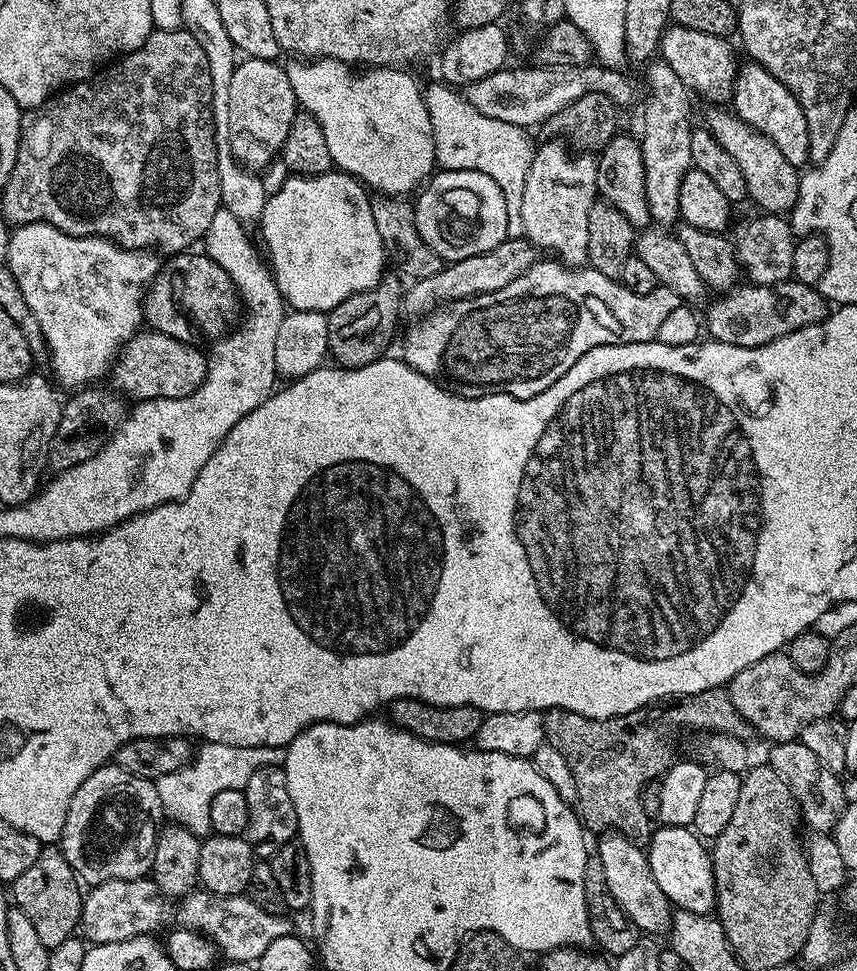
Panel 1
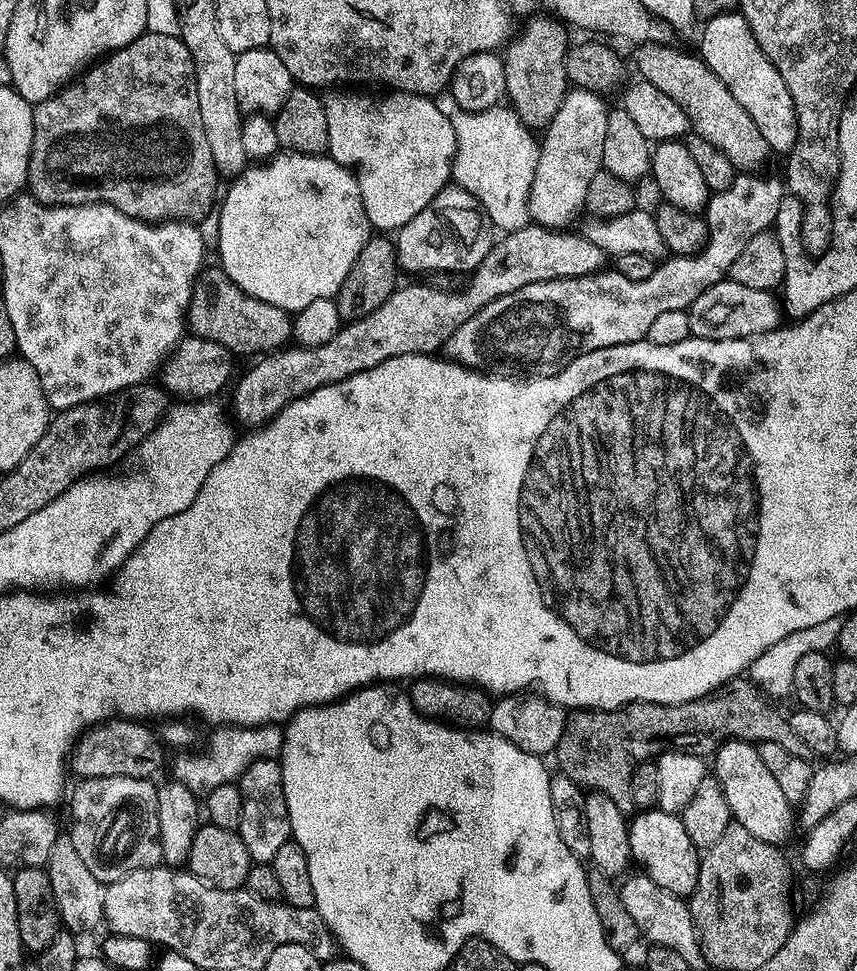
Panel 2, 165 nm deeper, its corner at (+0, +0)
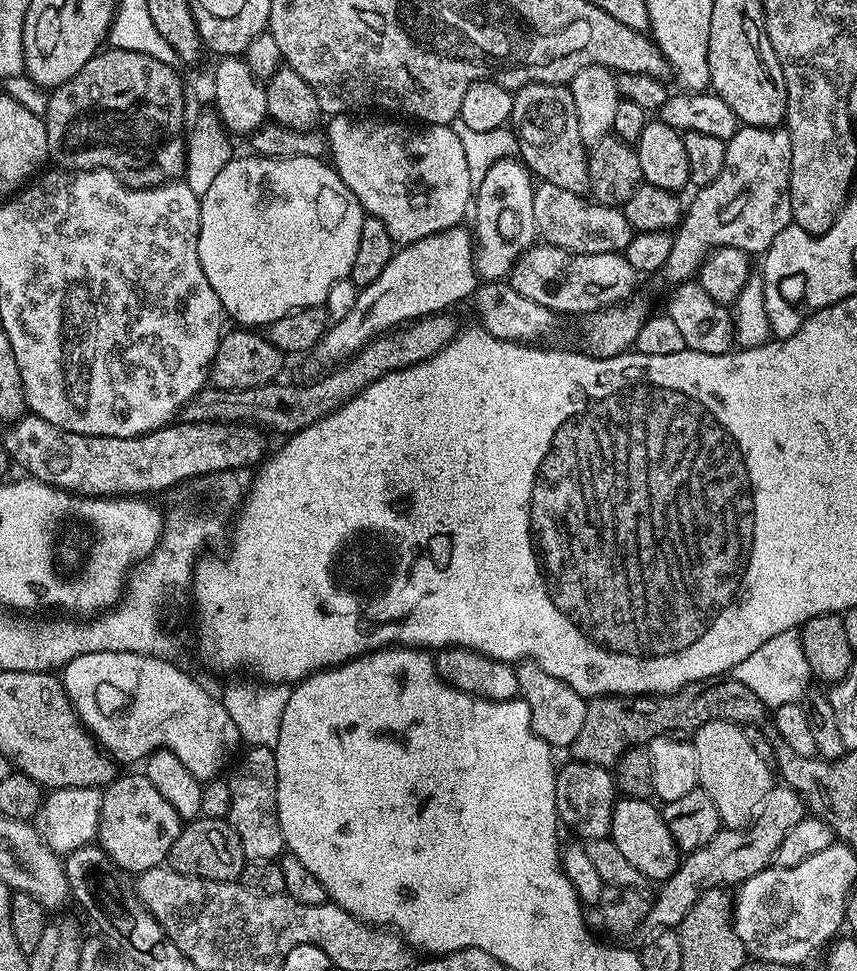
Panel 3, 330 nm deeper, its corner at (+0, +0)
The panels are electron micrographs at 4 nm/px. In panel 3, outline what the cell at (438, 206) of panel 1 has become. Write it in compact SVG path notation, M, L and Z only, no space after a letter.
M464 226L448 228L445 232L437 232L435 236L427 236L421 240L413 240L405 243L401 250L393 251L392 260L364 288L356 293L356 301L350 309L350 314L346 318L335 321L340 332L348 332L348 340L359 349L365 342L381 335L385 330L395 329L405 322L415 322L422 316L431 316L437 312L451 309L451 304L456 304L459 300L466 301L473 295L478 287L478 277L476 275L476 265L474 263L474 236L468 232Z

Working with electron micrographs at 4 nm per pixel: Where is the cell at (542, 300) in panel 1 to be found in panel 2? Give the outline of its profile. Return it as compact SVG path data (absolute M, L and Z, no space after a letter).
M737 174L734 182L730 182L730 186L726 186L726 190L714 192L709 195L708 207L706 209L706 219L708 221L708 241L704 247L692 256L672 256L663 262L657 263L654 274L650 274L650 278L644 279L643 282L630 282L630 278L622 278L616 271L609 271L609 276L605 274L593 274L590 276L579 276L570 280L547 280L546 282L534 282L530 286L522 286L522 290L514 290L505 296L499 296L497 300L491 300L485 308L475 312L470 319L462 322L462 326L458 326L458 330L454 330L454 334L448 340L446 352L451 359L457 363L469 366L477 370L499 370L504 374L523 374L525 377L533 376L552 376L555 372L560 372L571 360L576 360L580 356L590 354L594 350L602 350L610 346L618 346L619 344L633 344L647 337L650 326L653 325L654 318L661 316L666 310L687 310L691 308L692 303L698 298L698 294L702 294L710 286L714 286L718 282L722 282L728 275L730 266L734 266L734 258L738 258L738 254L742 254L746 242L750 242L750 238L754 238L754 234L762 234L769 231L776 223L776 215L778 214L778 206L782 206L786 195L786 184L779 175L776 176L756 176L760 174Z

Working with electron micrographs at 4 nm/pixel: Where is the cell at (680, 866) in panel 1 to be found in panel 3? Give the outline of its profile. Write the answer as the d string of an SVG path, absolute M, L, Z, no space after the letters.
M617 799L616 809L612 815L610 839L616 843L618 850L622 850L622 855L626 857L626 862L630 862L630 866L638 866L638 870L645 881L663 882L669 880L676 867L680 865L682 853L676 847L661 809L655 808L655 806L657 807L651 799Z

